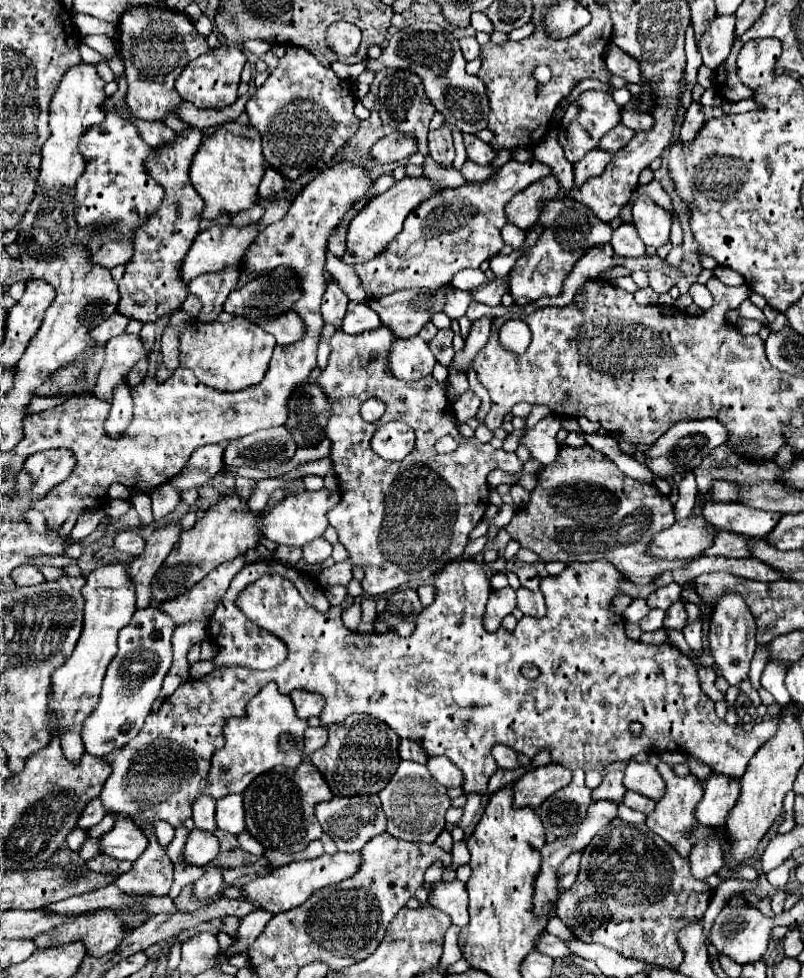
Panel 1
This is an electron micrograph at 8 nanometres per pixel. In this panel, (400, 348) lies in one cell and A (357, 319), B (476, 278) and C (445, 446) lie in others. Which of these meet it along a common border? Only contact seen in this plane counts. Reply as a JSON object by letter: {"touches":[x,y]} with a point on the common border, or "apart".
{"A":"apart","B":"apart","C":"apart"}

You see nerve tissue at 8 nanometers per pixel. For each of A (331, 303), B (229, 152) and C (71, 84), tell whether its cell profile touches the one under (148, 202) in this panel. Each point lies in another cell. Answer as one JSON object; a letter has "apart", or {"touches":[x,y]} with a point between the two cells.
{"A":"apart","B":"apart","C":{"touches":[80,151]}}

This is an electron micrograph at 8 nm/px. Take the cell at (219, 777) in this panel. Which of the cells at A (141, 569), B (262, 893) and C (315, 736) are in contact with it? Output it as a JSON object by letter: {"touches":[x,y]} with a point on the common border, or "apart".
{"A":"apart","B":"apart","C":{"touches":[304,743]}}

